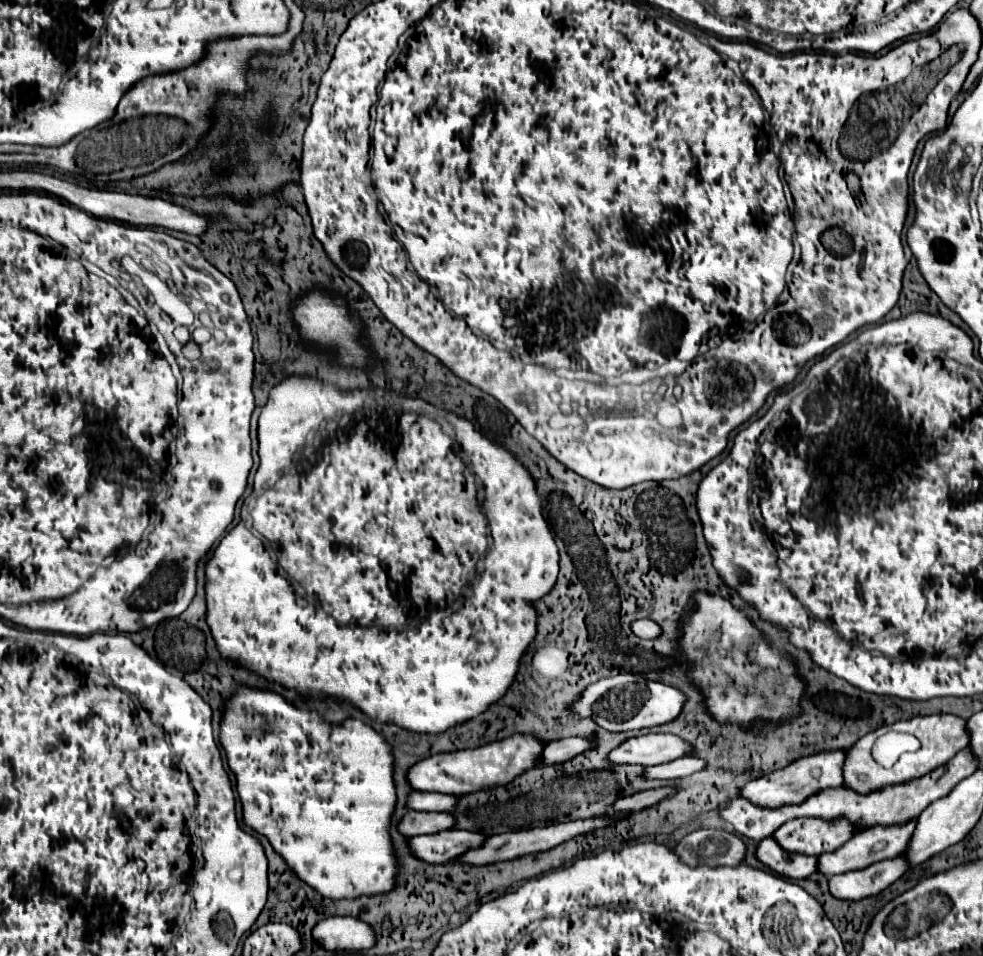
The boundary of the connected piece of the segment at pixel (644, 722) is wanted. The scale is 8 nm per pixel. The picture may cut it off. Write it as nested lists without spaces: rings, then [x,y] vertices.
[[[618,674],[586,686],[580,698],[568,706],[568,710],[572,712],[572,716],[580,718],[592,716],[592,720],[608,732],[630,732],[674,720],[682,712],[684,702],[686,698],[678,688],[666,686],[662,682],[648,682],[642,676],[634,674]]]

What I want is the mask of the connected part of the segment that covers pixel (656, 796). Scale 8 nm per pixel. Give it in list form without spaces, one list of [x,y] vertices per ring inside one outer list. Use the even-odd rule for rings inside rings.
[[[664,786],[664,788],[658,788],[658,790],[644,790],[644,792],[638,792],[638,794],[632,794],[632,796],[622,796],[618,800],[614,800],[612,804],[612,810],[614,812],[624,812],[624,810],[642,810],[650,804],[656,804],[660,802],[660,796],[668,796],[672,794],[672,788]]]

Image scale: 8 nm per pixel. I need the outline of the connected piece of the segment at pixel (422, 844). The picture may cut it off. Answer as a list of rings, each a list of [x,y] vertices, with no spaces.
[[[442,830],[436,834],[412,836],[408,838],[408,846],[416,860],[428,864],[444,864],[468,852],[468,848],[476,848],[476,844],[482,844],[484,838],[486,836],[482,834],[472,834],[466,830]]]

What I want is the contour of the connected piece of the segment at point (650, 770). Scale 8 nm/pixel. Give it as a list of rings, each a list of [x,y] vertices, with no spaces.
[[[682,756],[676,758],[672,762],[666,764],[656,764],[656,766],[648,766],[642,772],[642,778],[646,780],[676,780],[694,772],[704,770],[704,764],[700,764],[700,760],[696,760],[694,756]]]

